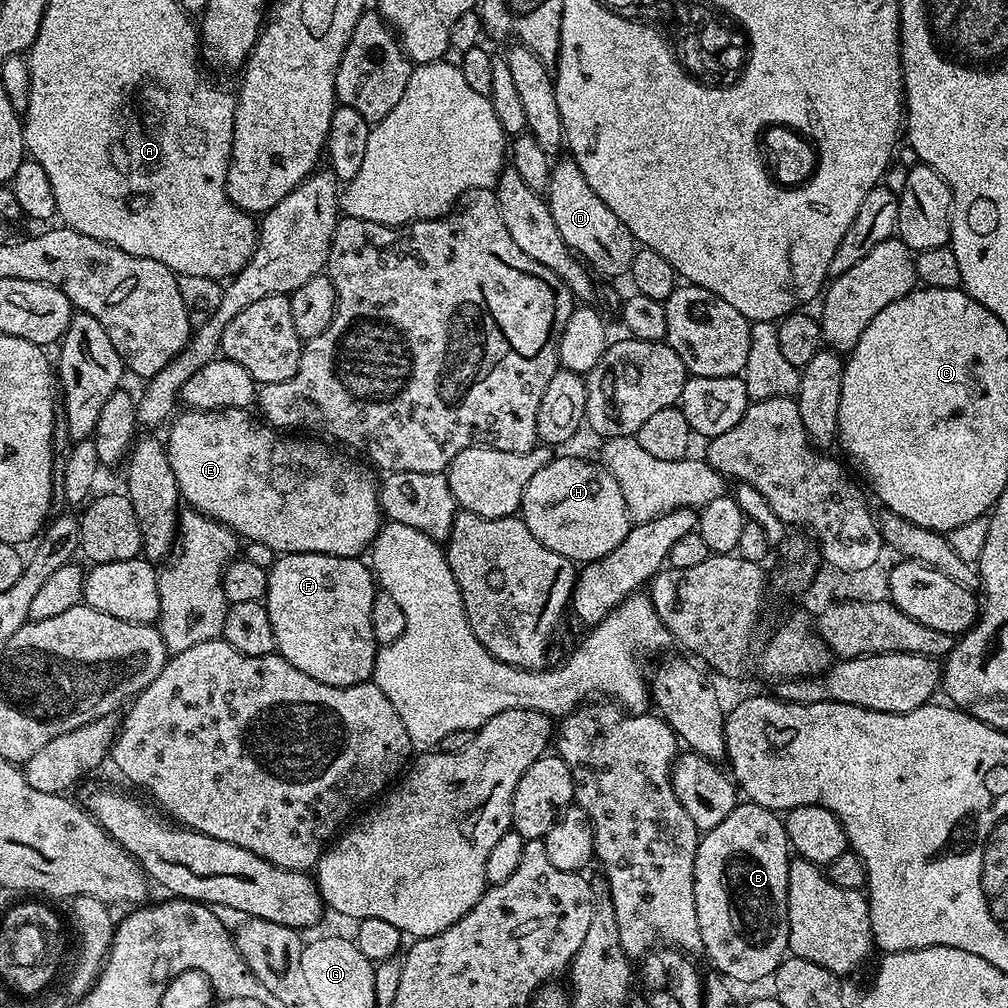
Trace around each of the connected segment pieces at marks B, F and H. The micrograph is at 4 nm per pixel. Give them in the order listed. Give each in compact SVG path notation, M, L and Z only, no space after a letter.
M740 802L737 803L734 810L730 810L730 814L726 814L726 818L722 818L722 822L718 822L718 826L714 826L709 832L703 833L700 837L700 844L696 847L696 857L694 858L694 910L698 910L698 930L702 934L702 944L704 946L703 955L709 956L712 959L712 964L717 968L721 977L727 978L729 981L737 980L740 984L752 984L755 980L764 980L773 975L776 971L776 967L783 962L789 955L788 951L788 862L790 859L790 849L788 847L788 835L784 829L784 821L779 815L771 808L763 808L757 804L751 802Z
M285 552L277 555L268 569L268 589L262 601L270 614L270 626L274 626L276 652L290 666L310 674L326 686L354 686L371 681L378 645L374 638L374 626L370 626L370 606L378 585L374 572L363 559L355 556L331 556L321 552Z
M557 455L549 464L542 466L542 470L538 470L538 474L530 478L530 482L526 482L526 490L520 499L518 515L526 522L530 534L534 534L534 538L538 538L542 546L550 546L554 554L562 554L573 562L597 560L610 554L610 550L614 550L614 546L618 546L618 542L626 538L630 527L626 498L622 498L622 486L614 482L607 468L596 464L579 460L576 456Z

